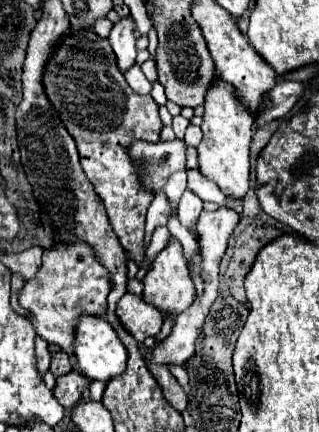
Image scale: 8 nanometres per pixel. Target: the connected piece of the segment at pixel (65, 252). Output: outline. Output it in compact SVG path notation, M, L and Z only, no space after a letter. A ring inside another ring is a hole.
M62 244L44 252L36 278L28 280L20 292L20 304L32 312L32 324L38 336L50 344L58 344L72 356L72 332L78 316L84 312L104 316L108 292L108 270L92 256L92 248L86 244Z

